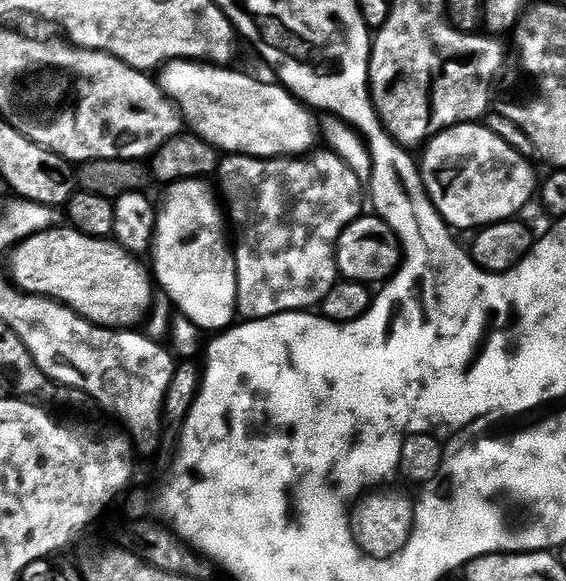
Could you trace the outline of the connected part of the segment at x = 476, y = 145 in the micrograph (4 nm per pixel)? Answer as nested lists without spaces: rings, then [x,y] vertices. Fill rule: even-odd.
[[[480,122],[460,123],[458,127],[440,131],[435,138],[429,140],[424,151],[425,160],[422,158],[419,166],[429,200],[450,228],[458,232],[469,231],[472,227],[482,229],[505,220],[516,220],[521,215],[520,211],[538,194],[539,177],[537,179],[532,165],[521,156],[524,154],[507,140],[491,133],[491,129]]]

